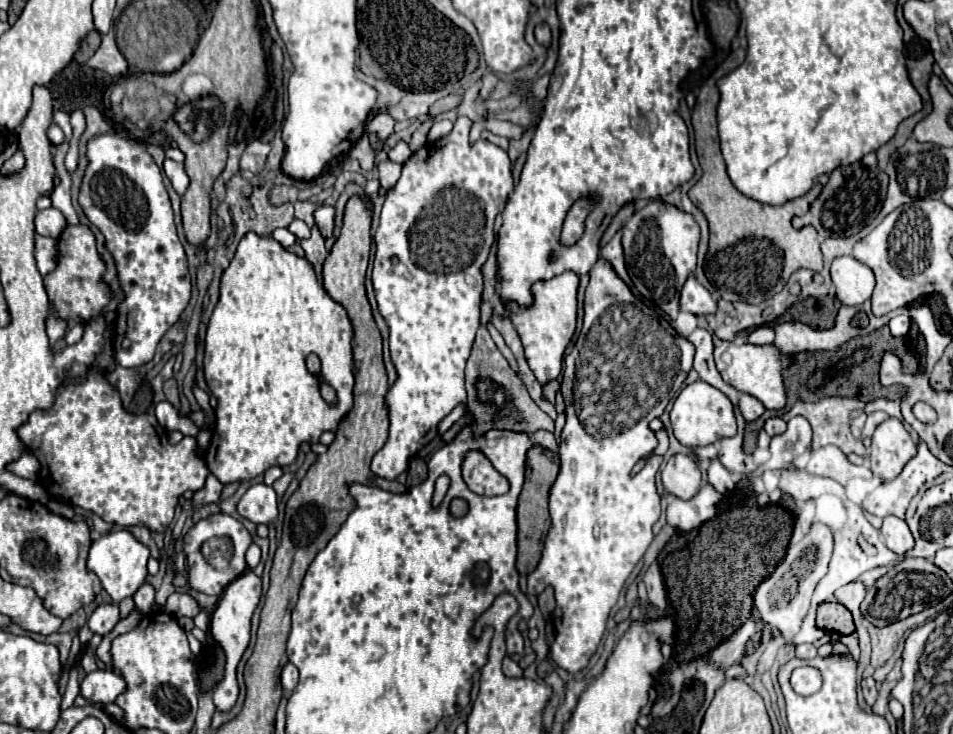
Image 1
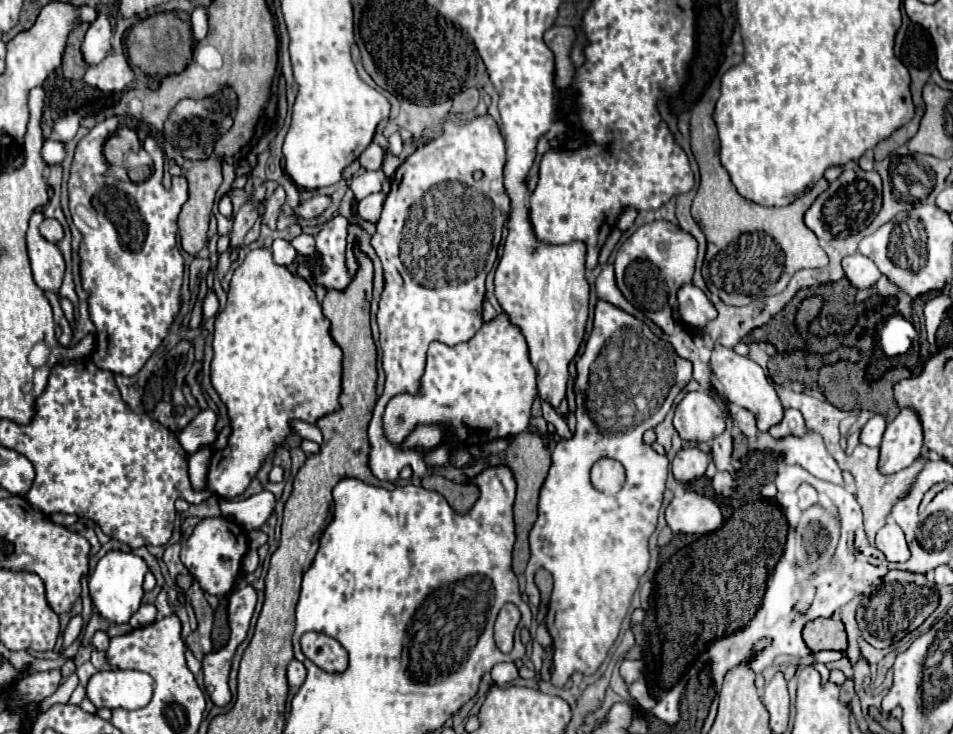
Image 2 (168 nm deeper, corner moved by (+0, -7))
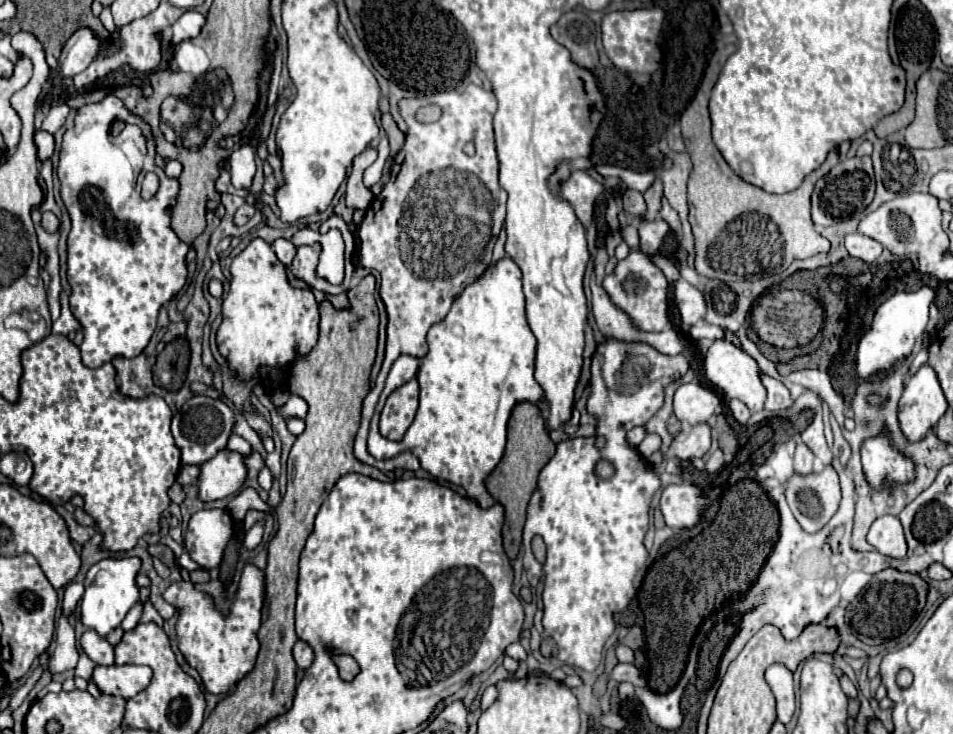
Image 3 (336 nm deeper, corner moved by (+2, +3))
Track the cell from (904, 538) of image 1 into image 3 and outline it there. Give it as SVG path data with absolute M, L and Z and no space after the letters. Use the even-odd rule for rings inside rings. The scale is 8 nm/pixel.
M881 516L871 524L867 534L867 542L877 548L881 554L891 558L903 558L907 554L907 542L903 536L903 528L897 516Z

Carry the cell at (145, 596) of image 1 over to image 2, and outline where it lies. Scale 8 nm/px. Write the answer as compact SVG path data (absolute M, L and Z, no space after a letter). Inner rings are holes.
M143 604L133 616L131 616L131 628L141 628L141 626L147 626L147 624L151 624L153 620L155 620L155 616L157 616L157 610L155 610L155 606L153 604Z

